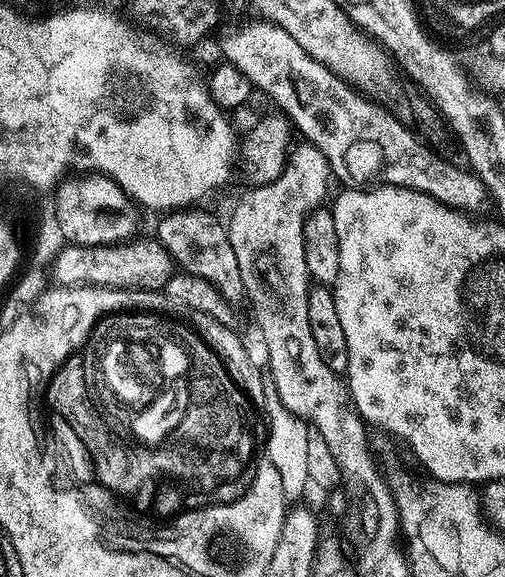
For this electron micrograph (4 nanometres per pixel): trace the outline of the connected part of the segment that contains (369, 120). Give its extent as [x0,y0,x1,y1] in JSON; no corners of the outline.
[221,18,487,210]

